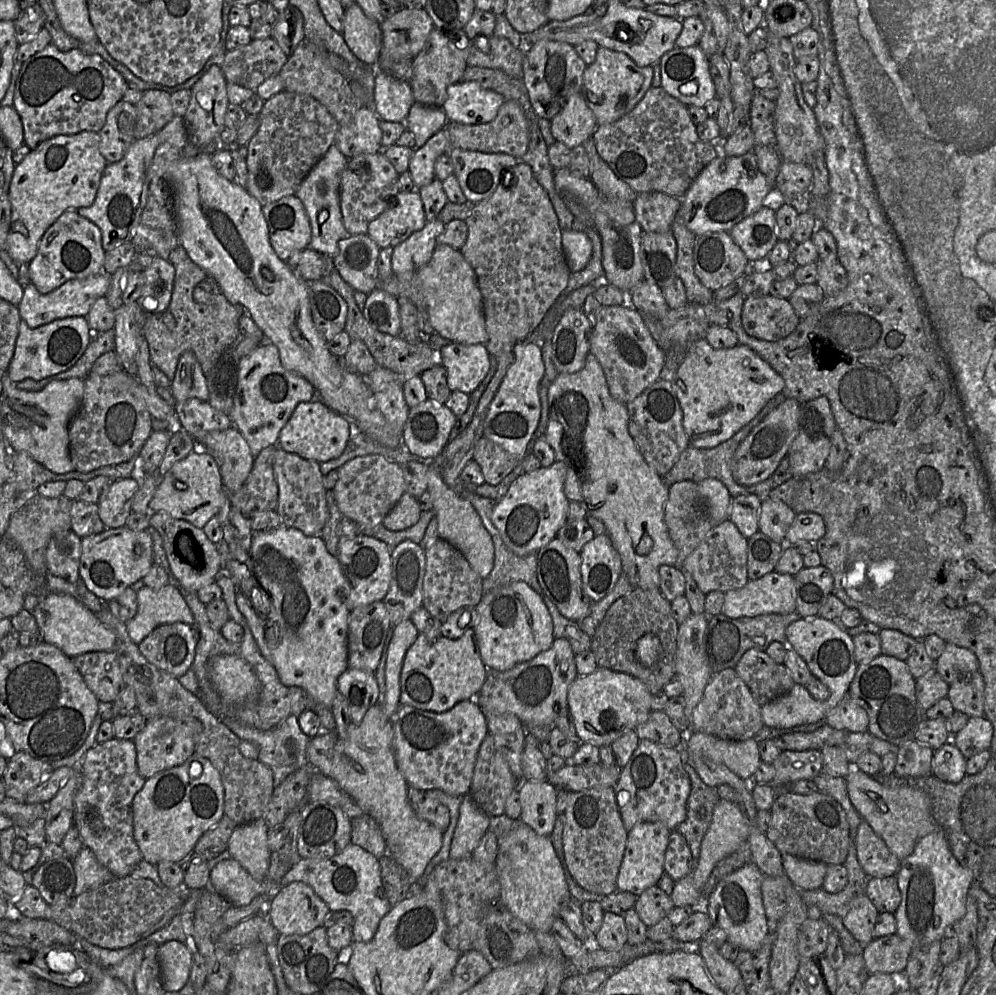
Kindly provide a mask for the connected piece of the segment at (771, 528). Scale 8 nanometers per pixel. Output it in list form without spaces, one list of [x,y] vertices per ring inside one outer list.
[[[764,497],[761,501],[758,531],[782,543],[795,516],[796,513],[784,502]]]

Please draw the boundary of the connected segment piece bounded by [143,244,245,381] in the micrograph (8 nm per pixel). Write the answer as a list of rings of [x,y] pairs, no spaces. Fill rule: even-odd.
[[[181,244],[175,247],[167,259],[175,269],[174,284],[168,311],[175,319],[175,328],[169,330],[160,313],[147,314],[143,325],[143,337],[148,344],[153,367],[163,372],[172,381],[180,356],[185,351],[194,353],[203,374],[206,376],[222,352],[232,344],[232,336],[238,331],[238,320],[245,311],[230,303],[221,288],[218,294],[211,287],[211,298],[207,303],[197,303],[193,299],[195,286],[207,277],[207,273],[196,265]]]

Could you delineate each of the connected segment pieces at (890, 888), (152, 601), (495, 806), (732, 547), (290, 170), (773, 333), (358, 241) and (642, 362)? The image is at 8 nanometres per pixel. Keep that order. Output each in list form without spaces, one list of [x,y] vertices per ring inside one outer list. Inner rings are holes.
[[[896,875],[884,878],[870,878],[866,896],[881,913],[895,913],[901,903],[901,893]]]
[[[169,583],[158,590],[143,586],[137,592],[136,615],[126,623],[129,637],[137,645],[159,625],[173,622],[194,624],[194,616],[179,587]]]
[[[488,733],[477,754],[469,796],[489,817],[502,815],[507,798],[515,790],[516,779]]]
[[[725,520],[714,525],[707,536],[685,559],[683,565],[704,594],[711,591],[727,592],[739,589],[749,580],[747,575],[747,538],[740,533],[731,520]]]
[[[282,91],[264,102],[259,128],[248,142],[246,189],[264,206],[295,195],[313,167],[334,144],[338,122],[311,96]]]
[[[766,296],[746,297],[742,325],[746,333],[765,341],[778,341],[791,334],[800,318],[787,299]]]
[[[367,235],[347,236],[339,242],[333,267],[354,291],[370,294],[379,286],[377,262],[381,248]]]
[[[630,303],[601,306],[590,335],[590,352],[598,359],[610,391],[617,401],[627,404],[660,379],[665,353],[656,344],[639,311]]]

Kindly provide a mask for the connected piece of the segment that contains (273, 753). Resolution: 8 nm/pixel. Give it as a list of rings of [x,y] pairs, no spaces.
[[[290,715],[275,728],[266,731],[248,726],[230,717],[217,718],[237,735],[240,740],[249,741],[258,749],[258,760],[267,765],[273,772],[275,788],[278,787],[288,775],[309,764],[306,751],[311,738],[301,730],[296,715]]]

